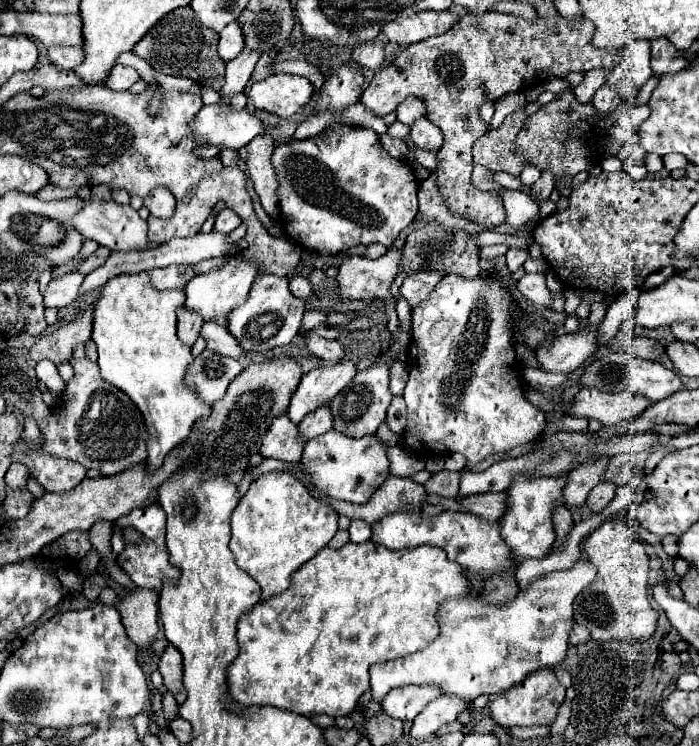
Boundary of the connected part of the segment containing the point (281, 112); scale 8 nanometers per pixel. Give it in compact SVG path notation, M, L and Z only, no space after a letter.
M274 74L266 80L252 82L244 90L248 104L252 104L254 110L264 110L280 118L290 118L302 110L312 92L314 88L306 78L292 74Z

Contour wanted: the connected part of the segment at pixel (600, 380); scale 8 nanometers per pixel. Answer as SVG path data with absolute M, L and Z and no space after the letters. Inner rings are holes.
M616 352L616 354L608 354L600 360L594 360L582 374L580 382L586 386L586 388L596 388L600 392L610 392L610 394L616 394L616 392L622 392L626 388L632 388L636 390L638 394L642 394L644 398L648 398L652 404L654 402L660 402L668 396L672 396L674 392L678 392L682 388L682 382L680 382L680 376L674 372L674 370L668 370L666 366L662 366L660 362L652 362L652 360L642 360L642 358L636 358L636 356L630 356L626 352Z

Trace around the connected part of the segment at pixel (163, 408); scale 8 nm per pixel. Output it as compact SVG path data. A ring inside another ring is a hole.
M146 272L144 274L122 274L112 278L108 284L104 284L102 296L96 302L94 310L94 330L92 340L98 346L98 366L102 380L118 386L142 412L144 424L148 430L148 458L146 468L150 472L156 472L162 466L162 460L180 444L184 444L190 434L194 432L194 424L200 418L210 416L210 406L196 398L198 394L186 384L186 372L192 364L194 356L190 348L176 336L176 310L180 304L184 304L184 288L174 290L152 290Z

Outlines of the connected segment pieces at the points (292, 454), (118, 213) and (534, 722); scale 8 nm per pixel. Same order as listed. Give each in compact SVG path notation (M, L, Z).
M288 416L274 418L272 426L268 428L262 440L260 456L284 460L284 462L300 462L302 456L300 438L296 438L296 426L288 422Z
M100 198L84 200L82 208L72 216L72 228L78 230L86 240L94 240L100 246L106 246L110 250L130 252L130 250L144 250L150 246L146 238L146 220L142 220L130 204L122 206L122 204L116 204L114 200L108 200L108 202Z
M544 668L544 670L536 670L532 672L528 678L524 678L524 682L520 686L514 686L512 690L502 692L500 696L496 696L490 702L490 712L492 718L496 720L496 724L510 728L510 726L544 726L544 724L552 724L552 720L556 718L556 712L564 700L564 686L558 684L556 674L552 668Z

